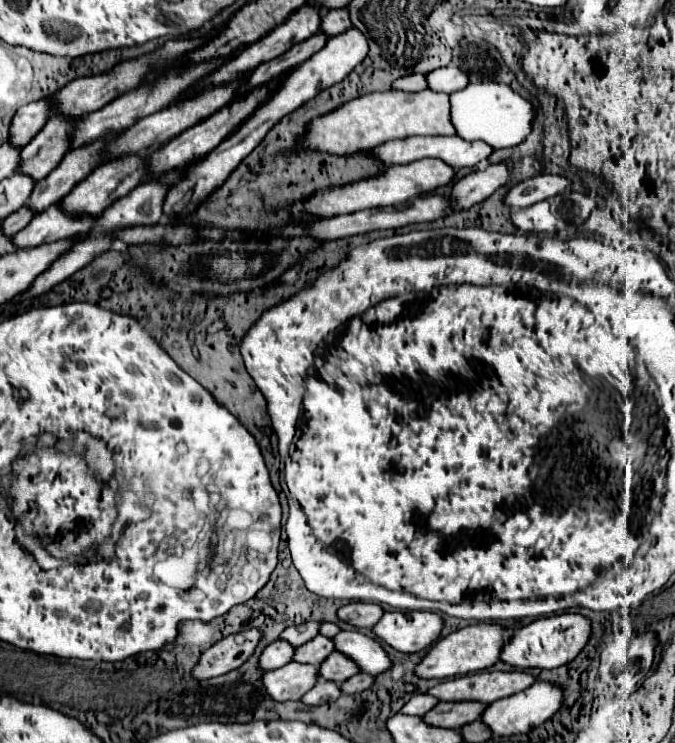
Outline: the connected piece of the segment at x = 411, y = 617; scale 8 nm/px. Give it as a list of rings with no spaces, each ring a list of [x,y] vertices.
[[[384,612],[372,628],[374,636],[404,654],[420,652],[432,646],[442,630],[442,618],[436,612]]]

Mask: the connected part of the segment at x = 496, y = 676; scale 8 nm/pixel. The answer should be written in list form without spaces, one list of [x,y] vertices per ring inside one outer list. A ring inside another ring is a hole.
[[[480,672],[474,676],[452,678],[436,684],[426,694],[440,702],[482,702],[492,704],[494,700],[512,696],[534,684],[534,678],[526,672]]]

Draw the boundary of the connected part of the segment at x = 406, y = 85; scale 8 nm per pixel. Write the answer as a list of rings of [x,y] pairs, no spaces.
[[[408,74],[404,78],[394,80],[392,90],[404,90],[404,92],[418,92],[418,90],[426,90],[426,78],[422,74]]]

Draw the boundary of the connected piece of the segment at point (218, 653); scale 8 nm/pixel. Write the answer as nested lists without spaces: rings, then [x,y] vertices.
[[[256,628],[222,638],[200,656],[198,664],[192,668],[192,678],[210,680],[242,666],[246,658],[254,652],[258,640],[260,640],[260,630]]]

